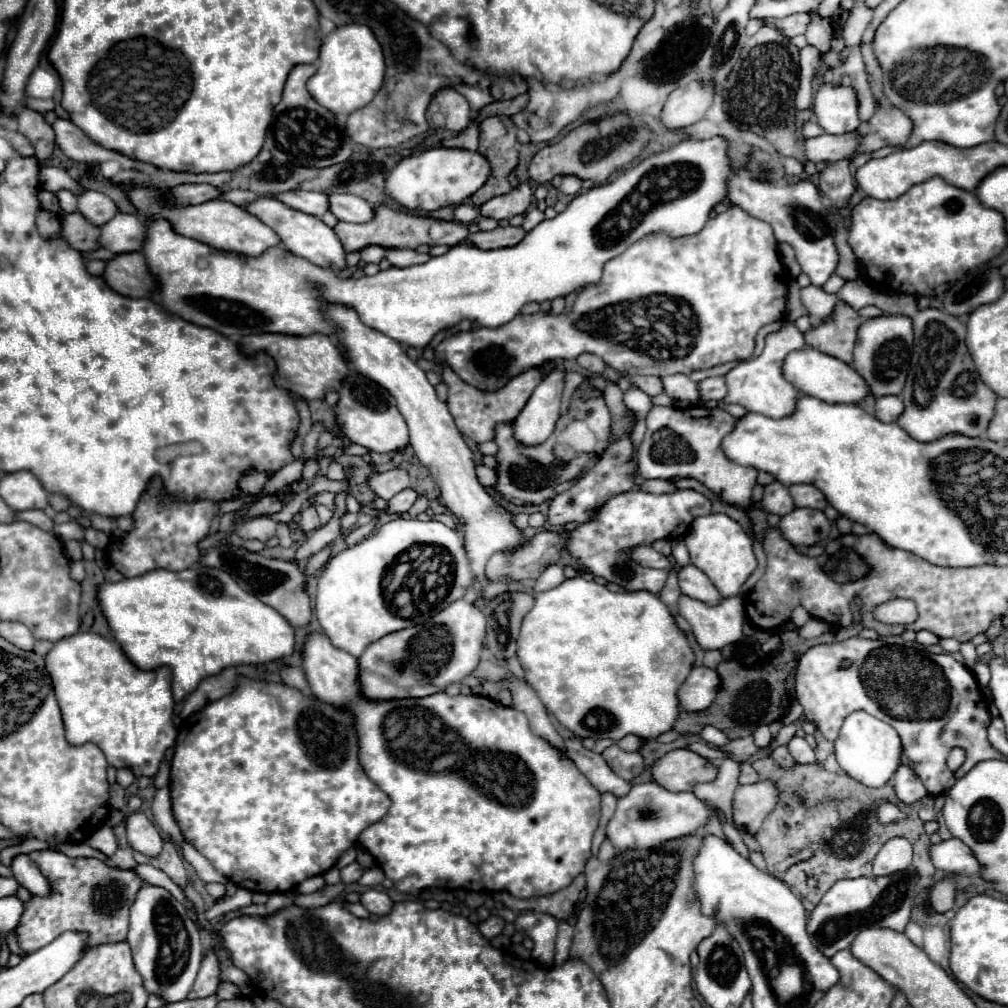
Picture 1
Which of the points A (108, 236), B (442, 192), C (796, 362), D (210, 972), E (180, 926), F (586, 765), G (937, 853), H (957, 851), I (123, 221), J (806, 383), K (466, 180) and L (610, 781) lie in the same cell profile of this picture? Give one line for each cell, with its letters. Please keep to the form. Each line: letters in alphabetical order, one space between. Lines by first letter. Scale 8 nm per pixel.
A I
B K
C J
D
E
F L
G H

